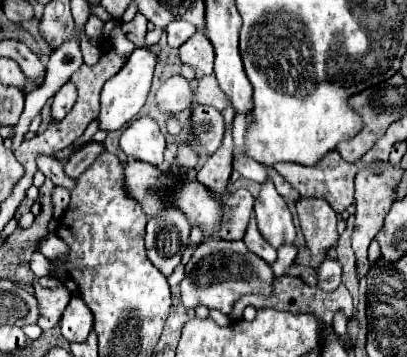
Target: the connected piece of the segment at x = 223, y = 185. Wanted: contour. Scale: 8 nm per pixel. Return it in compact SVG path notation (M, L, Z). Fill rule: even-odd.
M227 107L223 111L223 117L225 117L223 143L197 173L197 179L215 193L223 193L227 189L227 183L229 183L229 177L231 177L231 171L233 171L233 149L235 149L233 135L231 135L233 117L235 117L233 107Z

